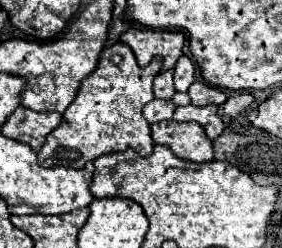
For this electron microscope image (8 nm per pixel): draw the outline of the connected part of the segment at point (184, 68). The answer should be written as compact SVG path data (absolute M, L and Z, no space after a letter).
M181 56L175 64L175 88L179 92L187 92L195 82L195 66L187 56Z

